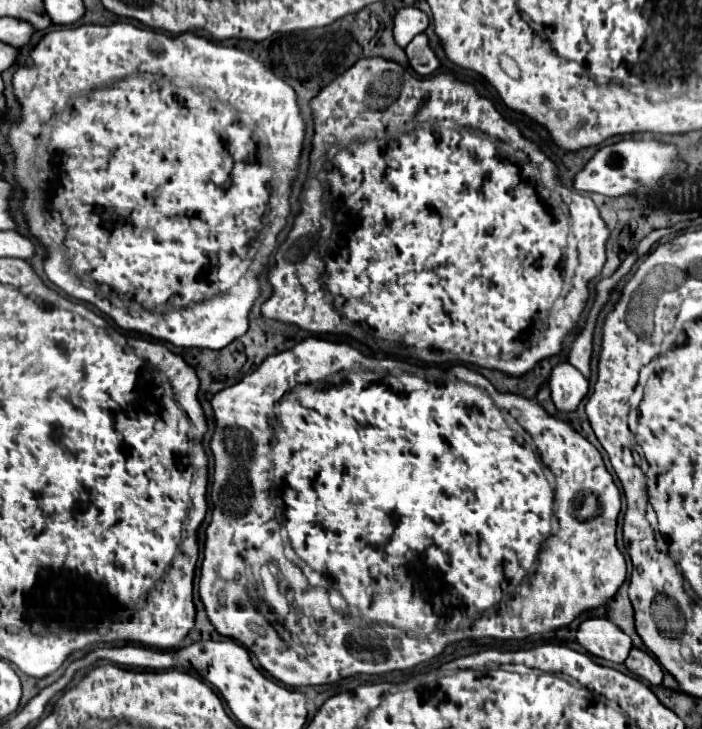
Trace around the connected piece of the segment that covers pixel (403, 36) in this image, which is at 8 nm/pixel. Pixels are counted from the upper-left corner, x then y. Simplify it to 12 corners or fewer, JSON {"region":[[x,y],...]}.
{"region":[[402,8],[394,18],[394,40],[408,46],[428,28],[428,14]]}

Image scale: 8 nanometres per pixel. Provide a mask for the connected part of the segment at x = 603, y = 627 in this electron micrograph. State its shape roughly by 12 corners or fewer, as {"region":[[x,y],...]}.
{"region":[[588,618],[576,640],[622,664],[632,640],[608,618]]}

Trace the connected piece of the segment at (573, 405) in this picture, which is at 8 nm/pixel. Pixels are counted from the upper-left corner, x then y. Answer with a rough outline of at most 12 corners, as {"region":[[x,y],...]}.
{"region":[[570,364],[550,376],[552,402],[576,412],[588,394],[588,380]]}

